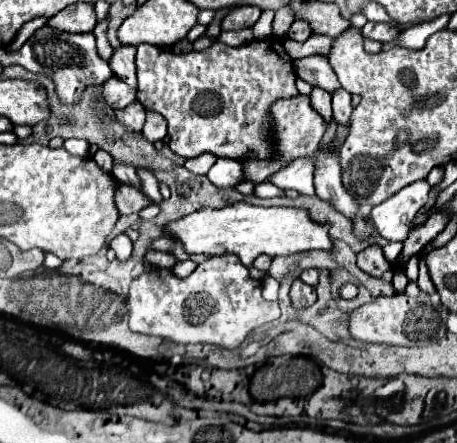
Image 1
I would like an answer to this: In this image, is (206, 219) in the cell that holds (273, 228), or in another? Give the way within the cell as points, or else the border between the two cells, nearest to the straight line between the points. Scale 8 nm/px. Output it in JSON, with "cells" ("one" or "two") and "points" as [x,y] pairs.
{"cells":"one","points":[[270,228]]}

